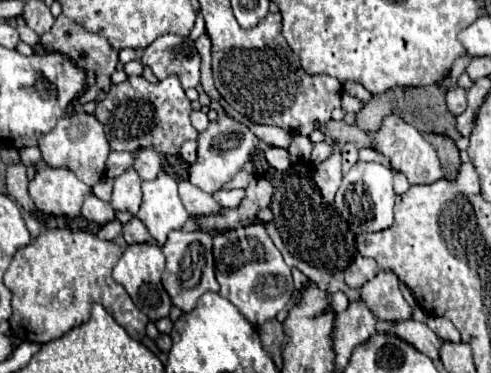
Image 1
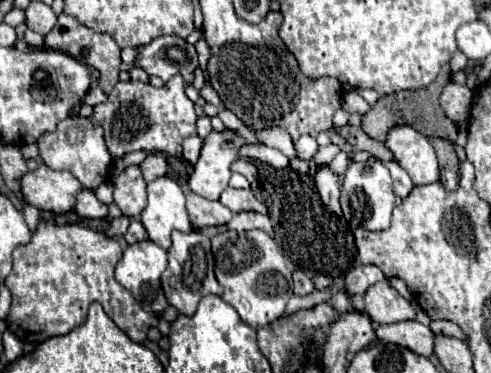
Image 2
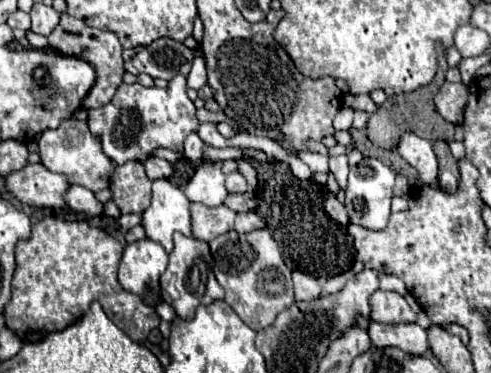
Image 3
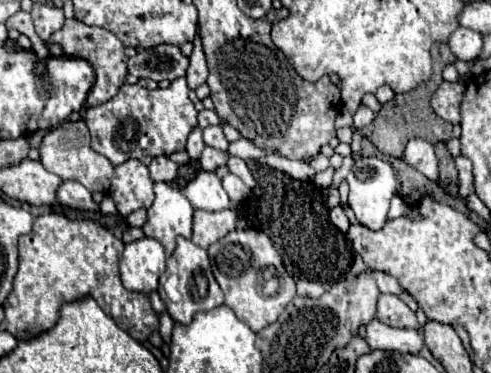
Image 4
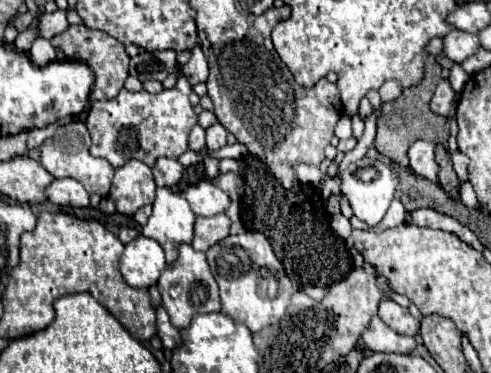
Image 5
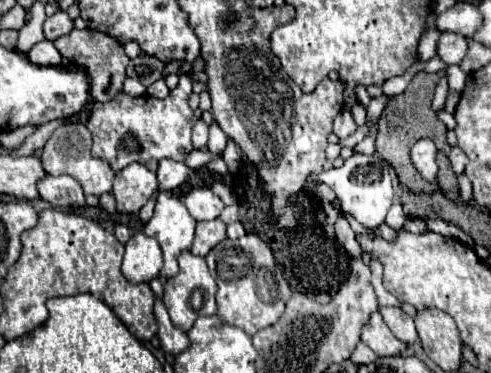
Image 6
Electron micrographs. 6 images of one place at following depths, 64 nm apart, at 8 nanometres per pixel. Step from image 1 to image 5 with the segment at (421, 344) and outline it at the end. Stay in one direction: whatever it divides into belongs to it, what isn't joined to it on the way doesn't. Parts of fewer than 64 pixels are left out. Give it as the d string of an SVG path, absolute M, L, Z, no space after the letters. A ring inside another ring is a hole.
M380 316L372 318L368 328L362 332L362 340L372 352L388 352L388 354L392 354L392 352L408 354L416 346L414 338L396 334L392 328L388 328L380 320Z

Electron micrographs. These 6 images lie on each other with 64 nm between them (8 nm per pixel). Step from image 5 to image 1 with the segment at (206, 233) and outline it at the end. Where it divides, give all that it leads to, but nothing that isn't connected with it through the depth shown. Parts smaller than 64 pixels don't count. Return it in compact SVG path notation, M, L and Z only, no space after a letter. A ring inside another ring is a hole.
M188 180L180 182L180 198L182 198L182 204L188 210L188 214L194 218L222 214L222 206L210 194L192 186Z

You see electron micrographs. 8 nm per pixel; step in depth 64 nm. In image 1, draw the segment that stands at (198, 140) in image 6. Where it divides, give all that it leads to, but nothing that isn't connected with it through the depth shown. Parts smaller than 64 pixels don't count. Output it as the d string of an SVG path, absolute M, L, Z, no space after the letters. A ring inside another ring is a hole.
M188 140L182 144L182 152L180 156L188 162L188 164L194 164L196 162L196 140Z

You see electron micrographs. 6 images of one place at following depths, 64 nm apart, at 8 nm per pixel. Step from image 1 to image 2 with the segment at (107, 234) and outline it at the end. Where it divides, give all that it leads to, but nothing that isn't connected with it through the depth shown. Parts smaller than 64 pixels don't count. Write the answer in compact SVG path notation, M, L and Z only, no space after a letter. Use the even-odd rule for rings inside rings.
M120 216L120 218L114 218L112 224L110 224L110 230L108 230L108 236L116 236L116 234L124 234L128 230L128 224L132 224L132 218L130 216Z

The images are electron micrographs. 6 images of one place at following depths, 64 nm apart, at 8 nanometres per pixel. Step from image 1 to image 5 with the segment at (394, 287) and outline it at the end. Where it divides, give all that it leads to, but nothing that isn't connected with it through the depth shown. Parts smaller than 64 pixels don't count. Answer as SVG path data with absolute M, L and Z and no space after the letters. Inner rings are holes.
M382 300L382 302L380 302L378 316L380 316L394 332L400 332L402 336L416 336L420 322L418 322L416 318L412 318L412 314L406 312L406 310L408 310L408 308L398 306L396 302Z

